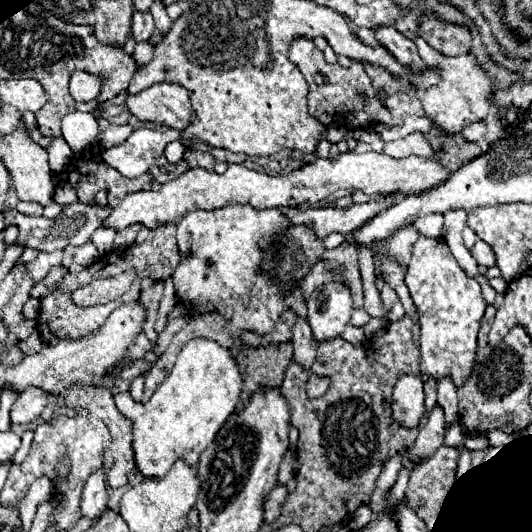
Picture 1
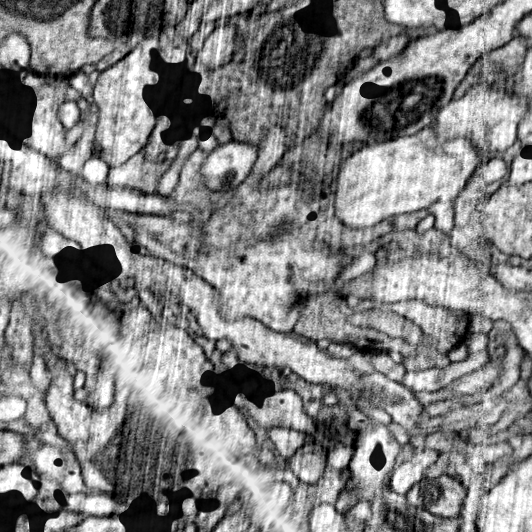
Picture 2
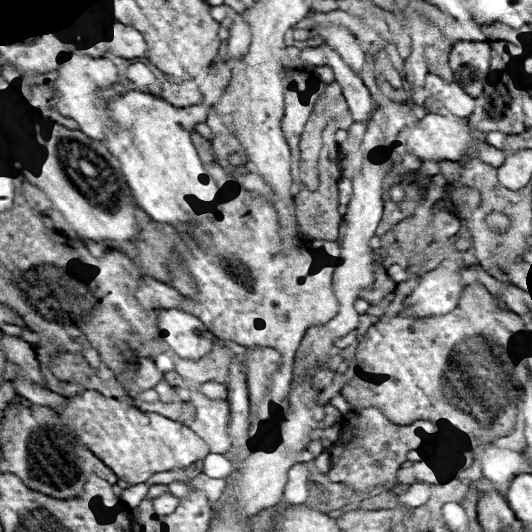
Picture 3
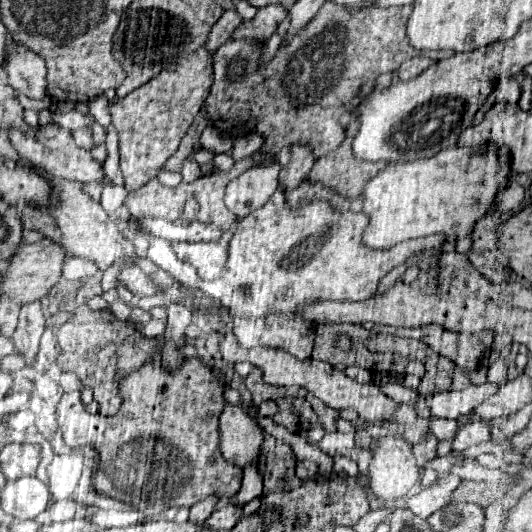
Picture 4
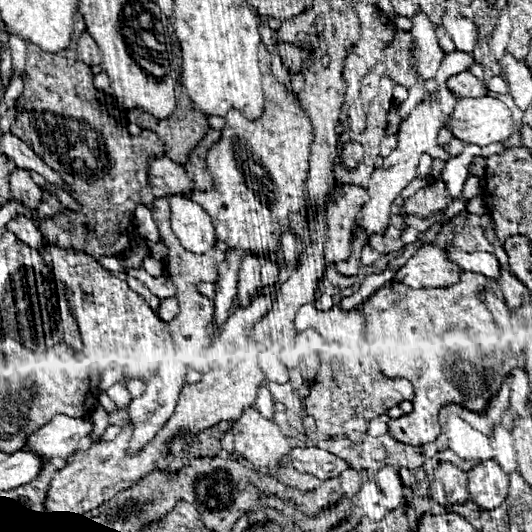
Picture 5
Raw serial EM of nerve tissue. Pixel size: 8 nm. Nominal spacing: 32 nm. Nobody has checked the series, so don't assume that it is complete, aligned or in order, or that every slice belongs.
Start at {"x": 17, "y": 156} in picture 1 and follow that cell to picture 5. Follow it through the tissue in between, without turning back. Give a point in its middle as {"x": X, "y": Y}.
{"x": 481, "y": 121}

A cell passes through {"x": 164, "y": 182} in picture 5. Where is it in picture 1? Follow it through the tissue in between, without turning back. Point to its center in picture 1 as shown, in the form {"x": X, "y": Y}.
{"x": 303, "y": 349}

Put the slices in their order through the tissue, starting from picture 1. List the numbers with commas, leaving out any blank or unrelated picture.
1, 2, 3, 4, 5

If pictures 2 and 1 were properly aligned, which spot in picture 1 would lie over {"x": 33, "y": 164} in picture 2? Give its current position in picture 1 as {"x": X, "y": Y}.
{"x": 482, "y": 192}

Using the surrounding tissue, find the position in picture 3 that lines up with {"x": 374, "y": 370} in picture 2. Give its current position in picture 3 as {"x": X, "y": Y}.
{"x": 358, "y": 153}

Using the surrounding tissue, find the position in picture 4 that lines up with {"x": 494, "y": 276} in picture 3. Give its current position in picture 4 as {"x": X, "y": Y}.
{"x": 247, "y": 505}

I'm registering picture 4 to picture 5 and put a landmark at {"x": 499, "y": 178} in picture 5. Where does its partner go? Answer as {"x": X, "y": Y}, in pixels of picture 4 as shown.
{"x": 337, "y": 489}

